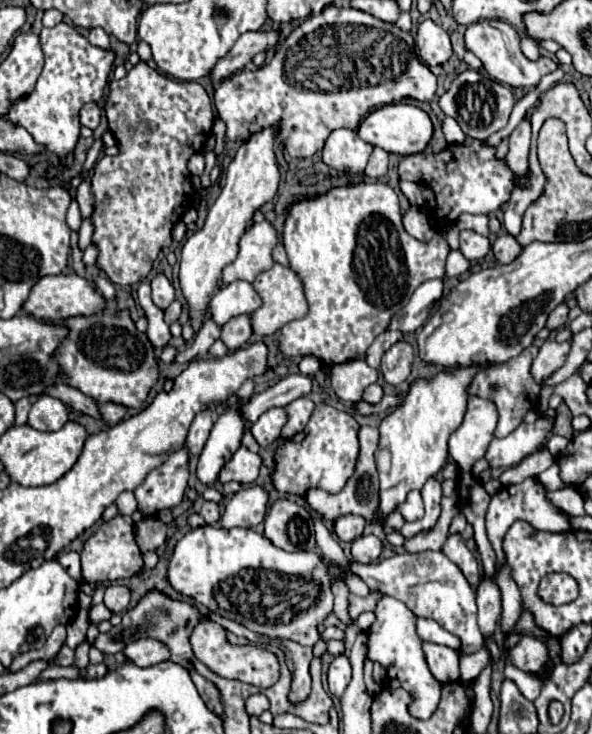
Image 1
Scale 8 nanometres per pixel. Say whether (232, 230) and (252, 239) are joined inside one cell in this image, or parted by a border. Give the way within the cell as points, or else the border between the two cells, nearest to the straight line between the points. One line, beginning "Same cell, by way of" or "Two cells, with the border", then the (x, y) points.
Two cells, with the border (221, 286), (224, 267), (236, 260), (240, 239), (246, 232), (246, 229), (253, 223)

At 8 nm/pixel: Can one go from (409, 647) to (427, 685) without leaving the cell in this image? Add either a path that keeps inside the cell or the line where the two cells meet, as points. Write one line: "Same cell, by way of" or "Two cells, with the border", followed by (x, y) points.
Same cell, by way of (419, 668)

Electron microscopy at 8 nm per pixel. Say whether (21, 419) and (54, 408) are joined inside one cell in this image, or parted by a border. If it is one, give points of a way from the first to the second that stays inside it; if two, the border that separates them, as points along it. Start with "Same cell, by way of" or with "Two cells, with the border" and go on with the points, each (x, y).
Two cells, with the border (27, 424), (28, 413), (30, 413), (31, 406), (34, 402), (36, 402), (39, 399), (39, 396)

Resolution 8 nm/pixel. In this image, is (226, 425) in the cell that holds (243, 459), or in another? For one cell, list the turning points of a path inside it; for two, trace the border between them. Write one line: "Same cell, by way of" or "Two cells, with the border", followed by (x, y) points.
Two cells, with the border (218, 480), (218, 475), (220, 474), (222, 467), (230, 460), (230, 457), (233, 457), (233, 454), (241, 446)

